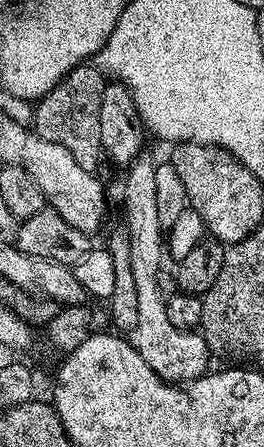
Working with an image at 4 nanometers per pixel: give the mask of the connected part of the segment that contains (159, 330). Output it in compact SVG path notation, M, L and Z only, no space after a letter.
M143 152L124 171L125 183L121 186L121 198L125 201L125 226L131 248L131 276L135 280L139 317L135 328L128 331L128 341L147 360L147 368L165 382L192 384L210 369L211 351L205 335L197 330L180 330L167 317L167 294L161 291L161 257L167 254L167 238L159 224L155 193L157 166L149 152Z

